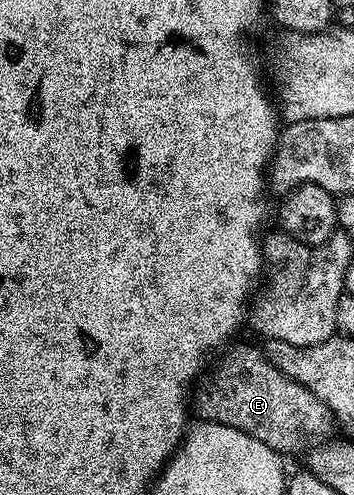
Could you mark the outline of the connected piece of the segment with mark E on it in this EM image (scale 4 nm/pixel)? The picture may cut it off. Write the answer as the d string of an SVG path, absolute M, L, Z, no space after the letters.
M238 345L235 349L225 350L226 358L218 365L214 378L202 389L198 397L198 405L202 408L202 417L221 425L231 425L264 443L279 455L298 453L317 447L327 439L335 436L336 422L334 412L329 409L312 391L308 391L300 383L296 383L288 375L284 375L270 360L265 352L253 349L250 345Z

